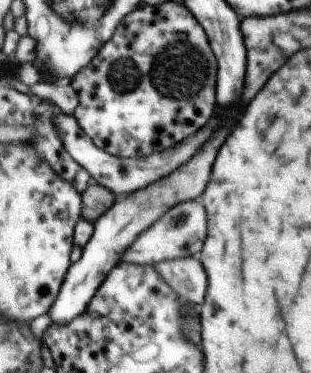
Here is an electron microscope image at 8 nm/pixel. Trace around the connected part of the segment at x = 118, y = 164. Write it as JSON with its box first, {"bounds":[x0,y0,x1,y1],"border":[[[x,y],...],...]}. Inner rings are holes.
{"bounds":[44,106,221,196],"border":[[[53,106],[44,119],[48,119],[54,124],[55,128],[58,128],[64,148],[82,168],[85,168],[90,173],[92,178],[97,180],[98,184],[111,190],[116,196],[125,196],[151,185],[153,182],[174,172],[179,166],[182,166],[213,135],[221,117],[218,112],[215,112],[205,127],[182,140],[181,143],[175,144],[169,149],[164,149],[162,152],[155,152],[137,159],[123,159],[109,155],[105,150],[99,149],[80,128],[74,116],[68,116],[62,112],[54,114]],[[53,117],[55,118],[54,121],[52,120]]]}

